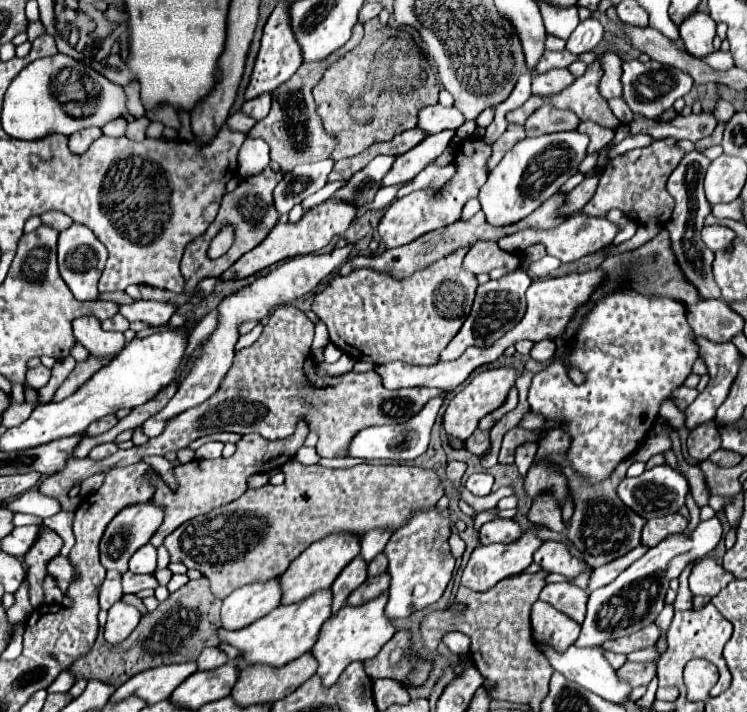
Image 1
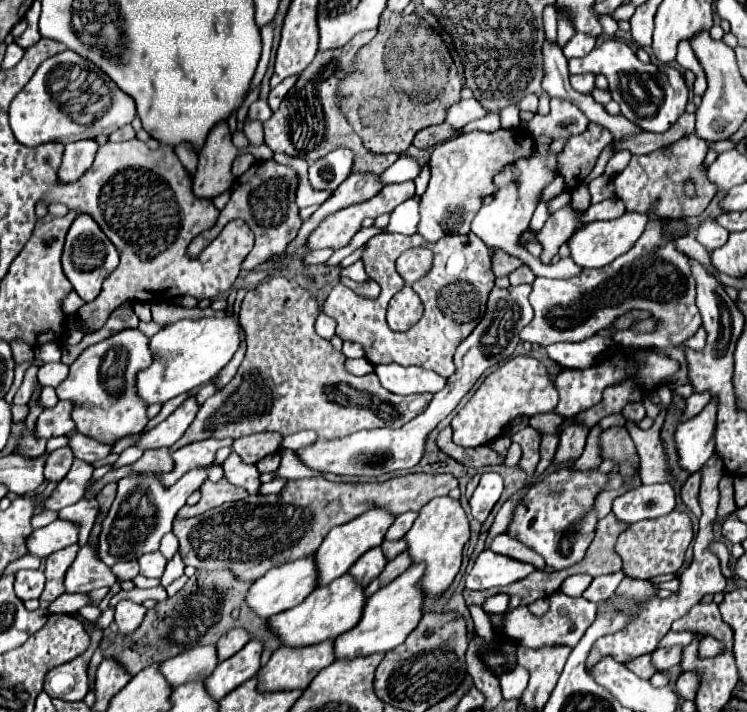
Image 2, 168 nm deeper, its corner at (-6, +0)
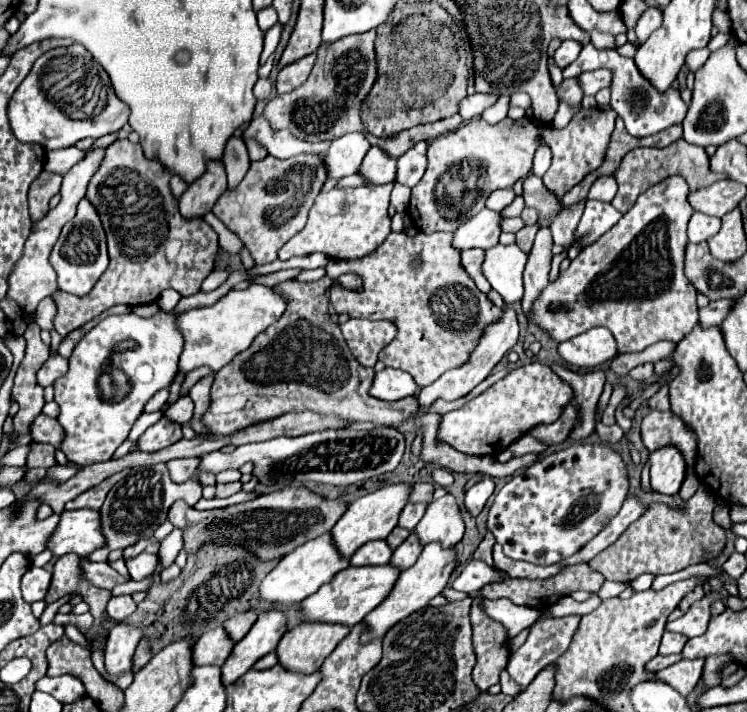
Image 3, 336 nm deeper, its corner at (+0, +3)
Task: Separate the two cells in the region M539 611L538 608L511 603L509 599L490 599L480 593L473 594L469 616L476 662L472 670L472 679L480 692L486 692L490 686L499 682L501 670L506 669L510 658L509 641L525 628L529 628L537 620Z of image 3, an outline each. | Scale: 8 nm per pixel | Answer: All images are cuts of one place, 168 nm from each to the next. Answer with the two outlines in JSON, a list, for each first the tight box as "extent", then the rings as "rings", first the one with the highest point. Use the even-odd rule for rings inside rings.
[{"extent":[469,594,510,692],"rings":[[[473,594],[469,616],[476,657],[472,679],[480,692],[486,692],[499,682],[501,670],[506,669],[510,645],[505,626],[485,614],[482,599],[482,594]]]},{"extent":[481,597,540,641],"rings":[[[483,597],[481,605],[485,614],[505,626],[508,641],[529,628],[537,620],[540,611],[538,608],[511,603],[511,600],[505,598]]]}]

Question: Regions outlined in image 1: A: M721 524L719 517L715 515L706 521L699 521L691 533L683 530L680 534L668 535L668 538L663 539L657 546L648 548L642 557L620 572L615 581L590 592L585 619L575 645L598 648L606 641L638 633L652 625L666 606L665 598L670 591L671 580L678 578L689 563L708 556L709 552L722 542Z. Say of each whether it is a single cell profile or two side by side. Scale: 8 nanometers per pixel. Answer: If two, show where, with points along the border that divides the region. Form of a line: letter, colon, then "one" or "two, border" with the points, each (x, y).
A: one

